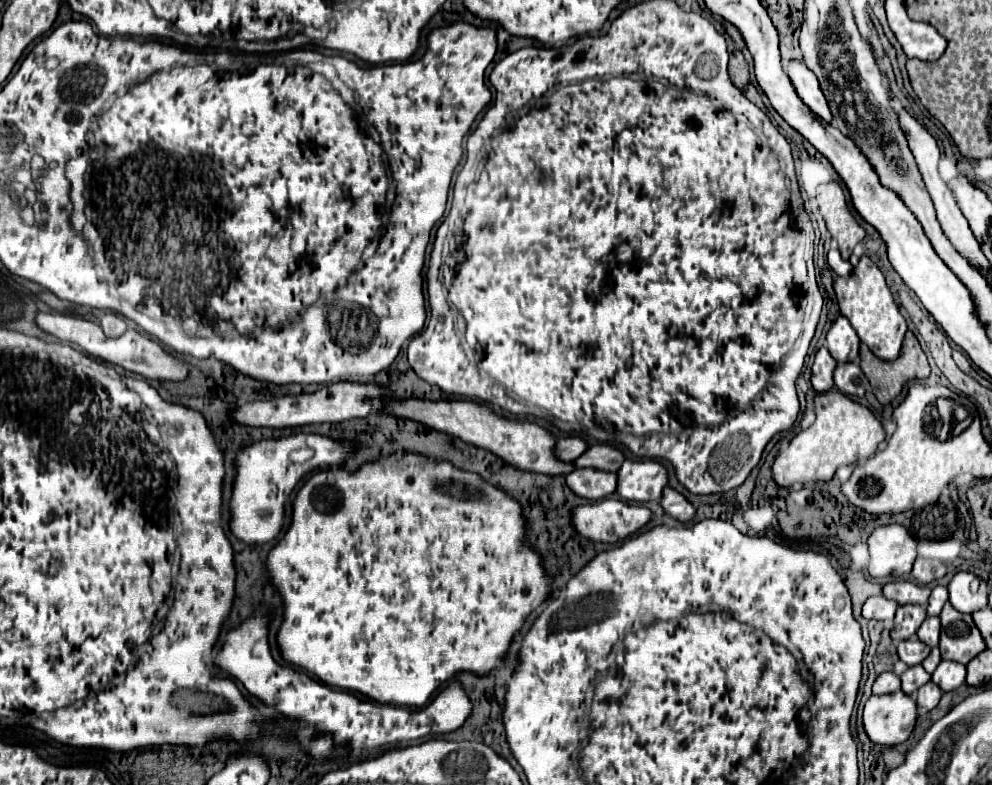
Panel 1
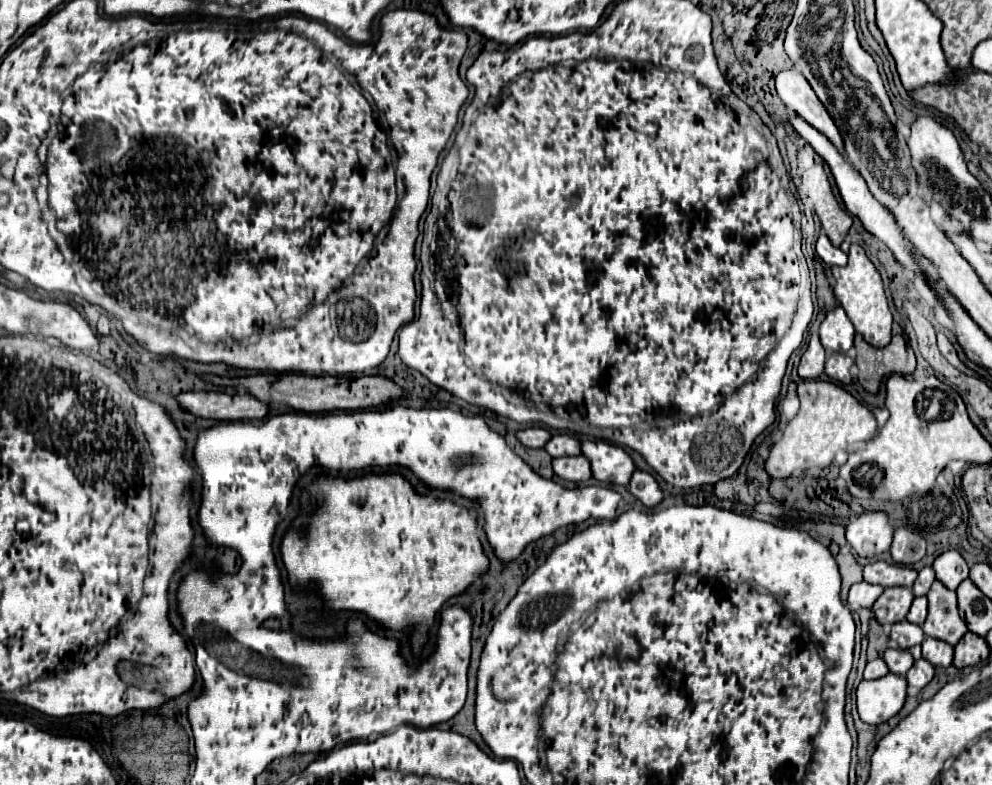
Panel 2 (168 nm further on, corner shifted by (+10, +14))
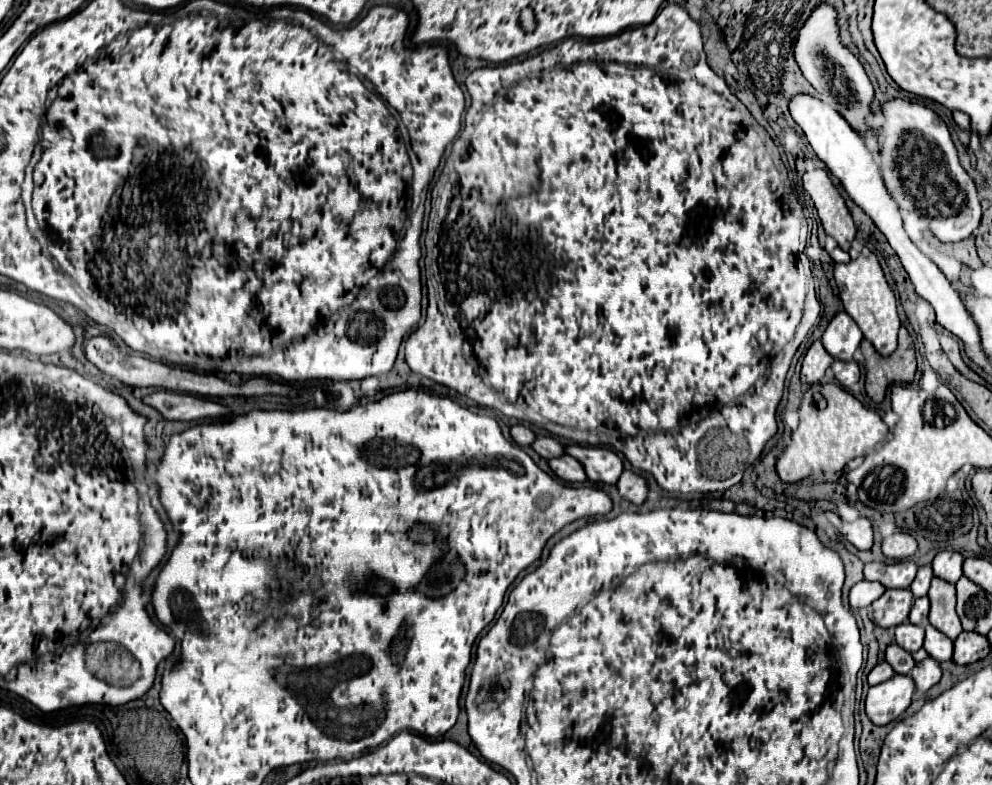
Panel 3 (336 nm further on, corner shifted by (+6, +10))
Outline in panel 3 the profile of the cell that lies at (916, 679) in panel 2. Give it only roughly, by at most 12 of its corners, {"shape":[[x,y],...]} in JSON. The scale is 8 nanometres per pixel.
{"shape":[[933,658],[915,664],[911,678],[919,692],[941,680],[941,668]]}

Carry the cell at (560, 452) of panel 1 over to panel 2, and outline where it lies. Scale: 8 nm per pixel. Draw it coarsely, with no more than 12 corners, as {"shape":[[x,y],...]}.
{"shape":[[525,428],[517,438],[527,448],[543,448],[551,438],[547,428]]}

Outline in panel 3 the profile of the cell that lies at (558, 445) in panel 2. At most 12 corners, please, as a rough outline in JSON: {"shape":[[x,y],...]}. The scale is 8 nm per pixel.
{"shape":[[539,434],[533,448],[545,460],[563,454],[557,438]]}

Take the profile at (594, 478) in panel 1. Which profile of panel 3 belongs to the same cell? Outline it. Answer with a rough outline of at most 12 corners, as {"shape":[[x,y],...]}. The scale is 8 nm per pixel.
{"shape":[[571,456],[549,460],[553,474],[565,482],[583,482],[583,466]]}

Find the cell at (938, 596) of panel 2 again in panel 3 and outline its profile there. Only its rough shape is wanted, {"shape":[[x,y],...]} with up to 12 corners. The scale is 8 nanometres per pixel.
{"shape":[[933,578],[929,622],[955,640],[963,632],[955,614],[955,584]]}

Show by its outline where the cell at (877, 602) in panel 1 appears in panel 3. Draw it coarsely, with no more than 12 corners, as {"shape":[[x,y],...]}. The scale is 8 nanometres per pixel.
{"shape":[[857,582],[849,592],[851,608],[871,606],[885,588],[879,582]]}

